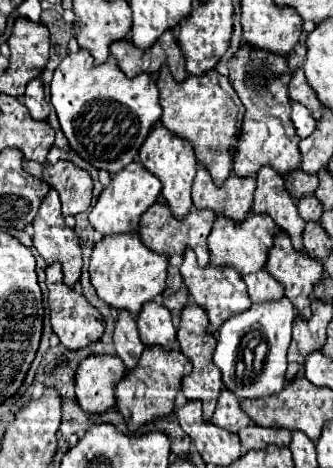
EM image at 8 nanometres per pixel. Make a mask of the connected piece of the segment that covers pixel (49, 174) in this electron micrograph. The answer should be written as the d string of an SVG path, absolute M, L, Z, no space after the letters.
M26 160L24 170L34 178L44 180L50 188L58 190L64 218L88 210L92 200L92 178L86 170L62 160L56 164L36 164Z

